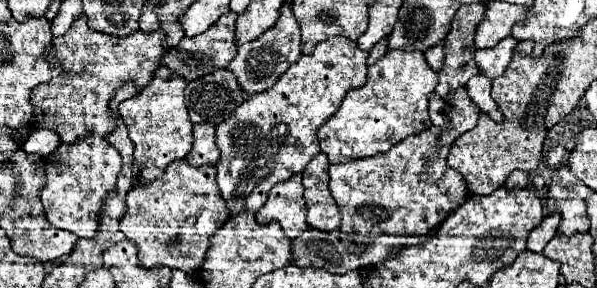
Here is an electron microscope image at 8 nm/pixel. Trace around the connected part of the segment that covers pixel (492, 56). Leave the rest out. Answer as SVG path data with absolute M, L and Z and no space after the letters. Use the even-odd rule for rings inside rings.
M508 37L508 39L502 39L496 47L492 49L478 49L474 53L474 61L476 65L480 67L480 73L484 77L488 77L490 81L494 81L496 77L500 77L508 65L508 59L514 51L514 47L518 45L518 39L514 37Z

